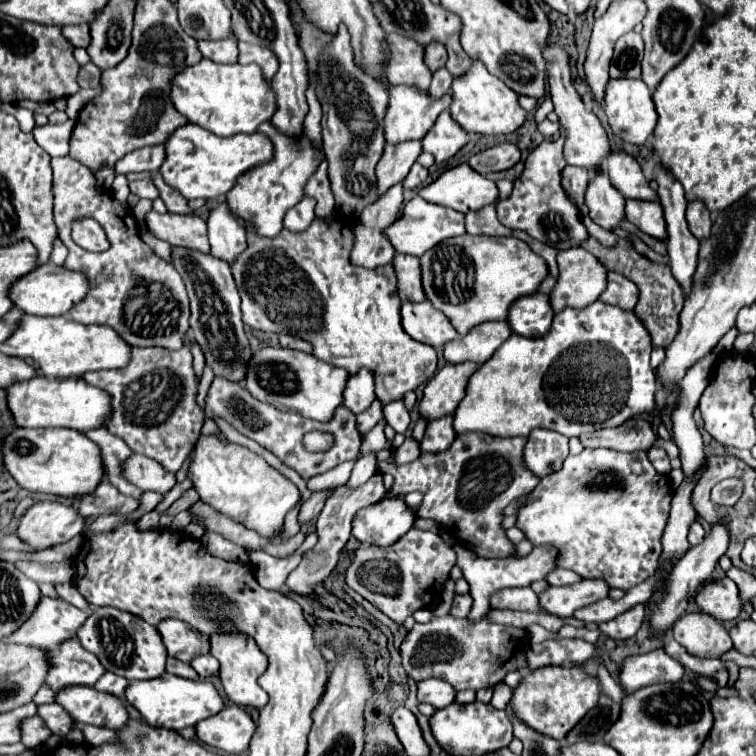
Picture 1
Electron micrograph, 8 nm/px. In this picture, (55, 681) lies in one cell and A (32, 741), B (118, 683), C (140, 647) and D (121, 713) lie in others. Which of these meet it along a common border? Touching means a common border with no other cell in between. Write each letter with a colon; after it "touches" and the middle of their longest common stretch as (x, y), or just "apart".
A: apart
B: touches (98, 679)
C: touches (92, 654)
D: touches (73, 686)

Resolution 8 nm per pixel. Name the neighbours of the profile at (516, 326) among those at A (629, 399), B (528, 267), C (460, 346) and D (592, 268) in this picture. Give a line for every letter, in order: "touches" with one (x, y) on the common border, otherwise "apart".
A: touches (537, 336)
B: touches (514, 301)
C: touches (508, 326)
D: touches (550, 305)

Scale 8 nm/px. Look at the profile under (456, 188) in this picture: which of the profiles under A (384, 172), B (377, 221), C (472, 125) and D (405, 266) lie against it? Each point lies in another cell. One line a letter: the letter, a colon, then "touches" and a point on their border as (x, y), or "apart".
A: apart
B: apart
C: apart
D: apart

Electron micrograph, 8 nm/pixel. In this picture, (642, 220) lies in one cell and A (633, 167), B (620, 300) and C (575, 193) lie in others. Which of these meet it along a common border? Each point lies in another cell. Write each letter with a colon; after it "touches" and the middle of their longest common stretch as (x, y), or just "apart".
A: touches (642, 201)
B: apart
C: apart

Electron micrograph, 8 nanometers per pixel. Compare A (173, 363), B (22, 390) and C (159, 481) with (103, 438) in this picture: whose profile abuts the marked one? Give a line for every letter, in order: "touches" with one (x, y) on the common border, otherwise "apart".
A: touches (119, 436)
B: touches (93, 428)
C: touches (125, 478)

